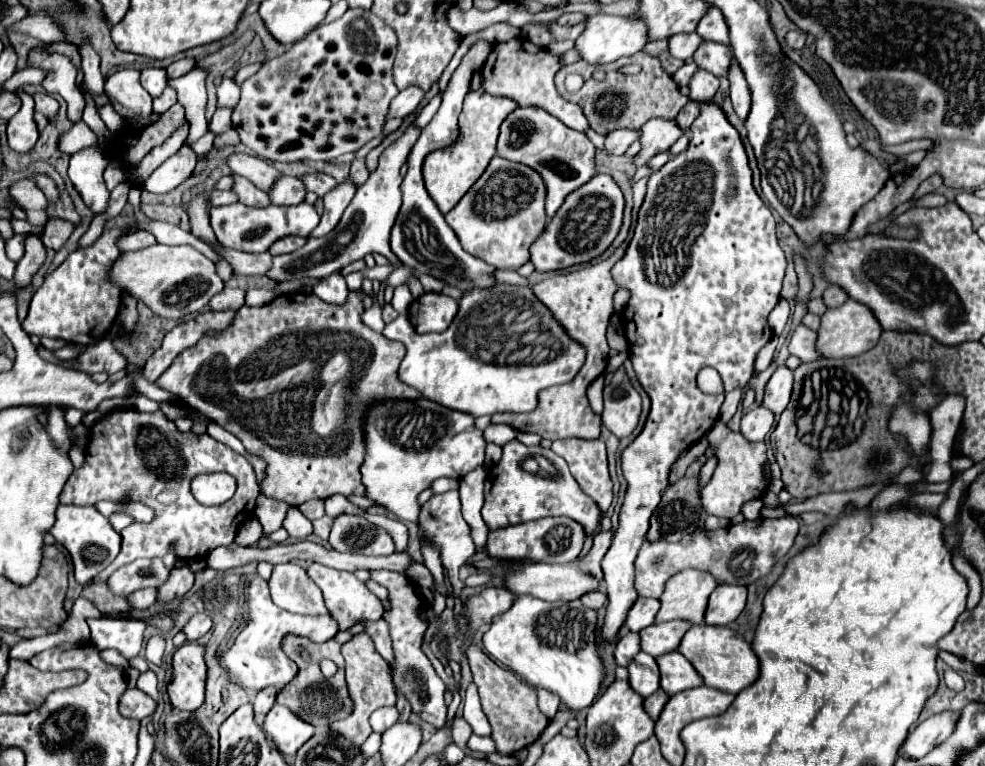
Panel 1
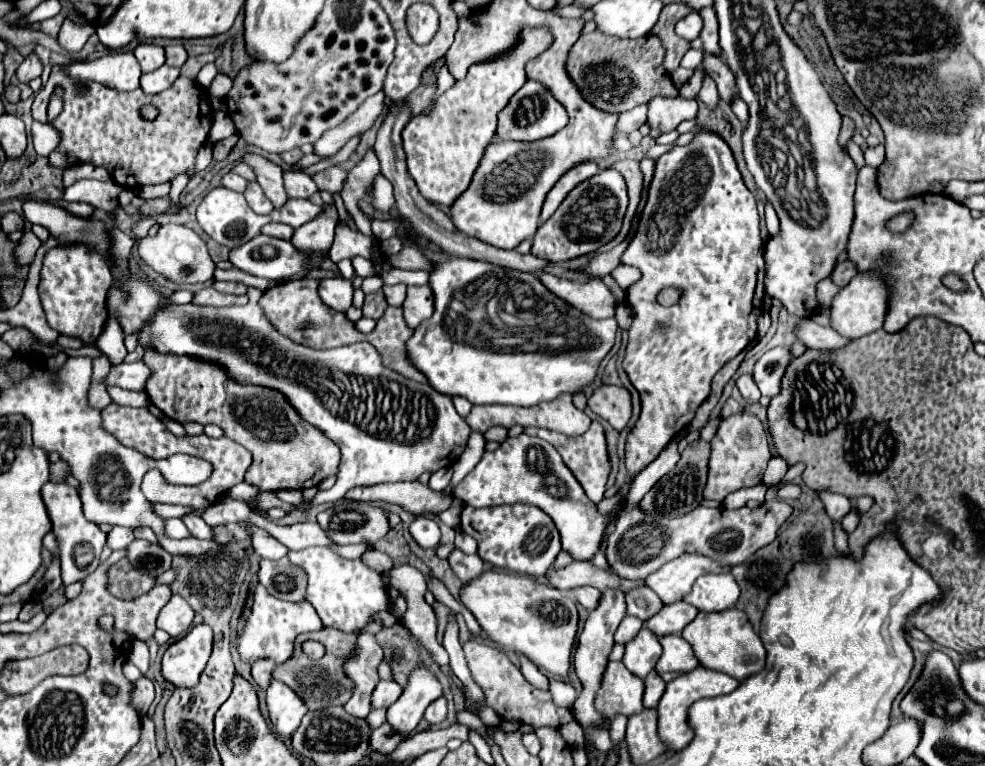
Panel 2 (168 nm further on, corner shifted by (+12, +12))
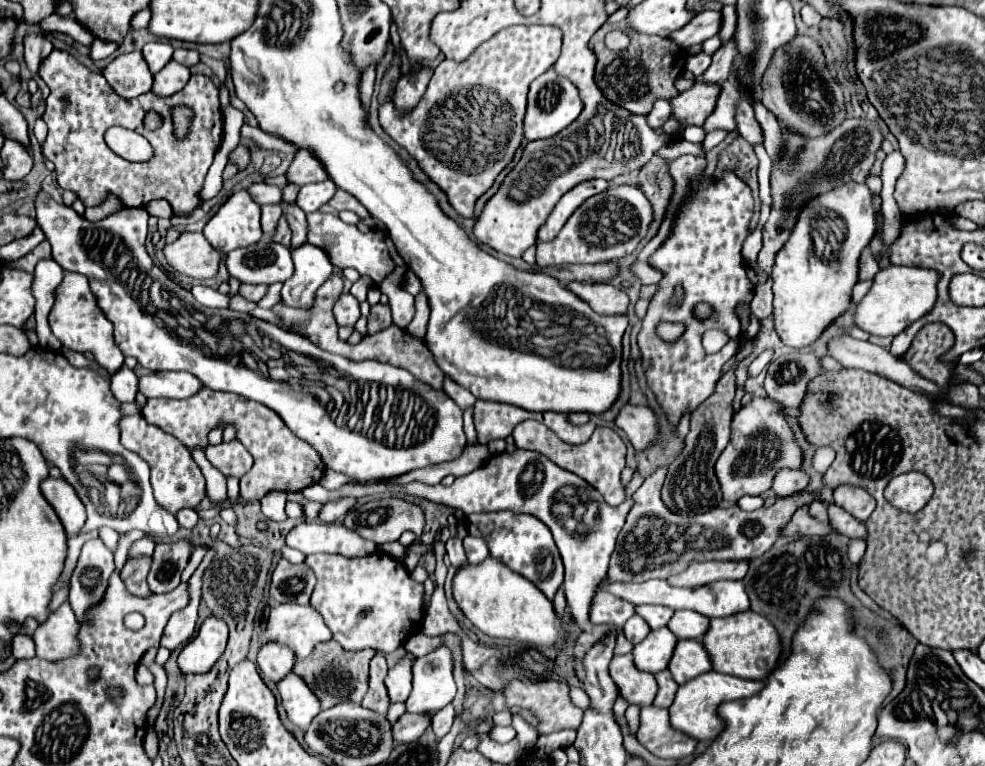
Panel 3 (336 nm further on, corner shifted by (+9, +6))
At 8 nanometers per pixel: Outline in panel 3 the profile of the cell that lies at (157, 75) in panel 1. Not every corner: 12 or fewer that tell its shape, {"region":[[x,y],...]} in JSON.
{"region":[[150,42],[142,48],[152,74],[172,60],[174,48],[164,42]]}

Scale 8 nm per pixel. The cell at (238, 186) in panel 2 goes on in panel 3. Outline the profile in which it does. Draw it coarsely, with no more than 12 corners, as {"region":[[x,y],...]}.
{"region":[[264,182],[250,184],[248,194],[256,204],[276,204],[282,190]]}

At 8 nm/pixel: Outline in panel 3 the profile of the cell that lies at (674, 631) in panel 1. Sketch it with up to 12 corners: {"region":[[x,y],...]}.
{"region":[[692,610],[672,616],[668,628],[676,638],[698,640],[710,618]]}

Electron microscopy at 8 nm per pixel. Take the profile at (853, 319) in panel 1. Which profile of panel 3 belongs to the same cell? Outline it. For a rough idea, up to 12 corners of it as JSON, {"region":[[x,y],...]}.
{"region":[[886,266],[854,310],[858,328],[896,336],[936,302],[938,274]]}

